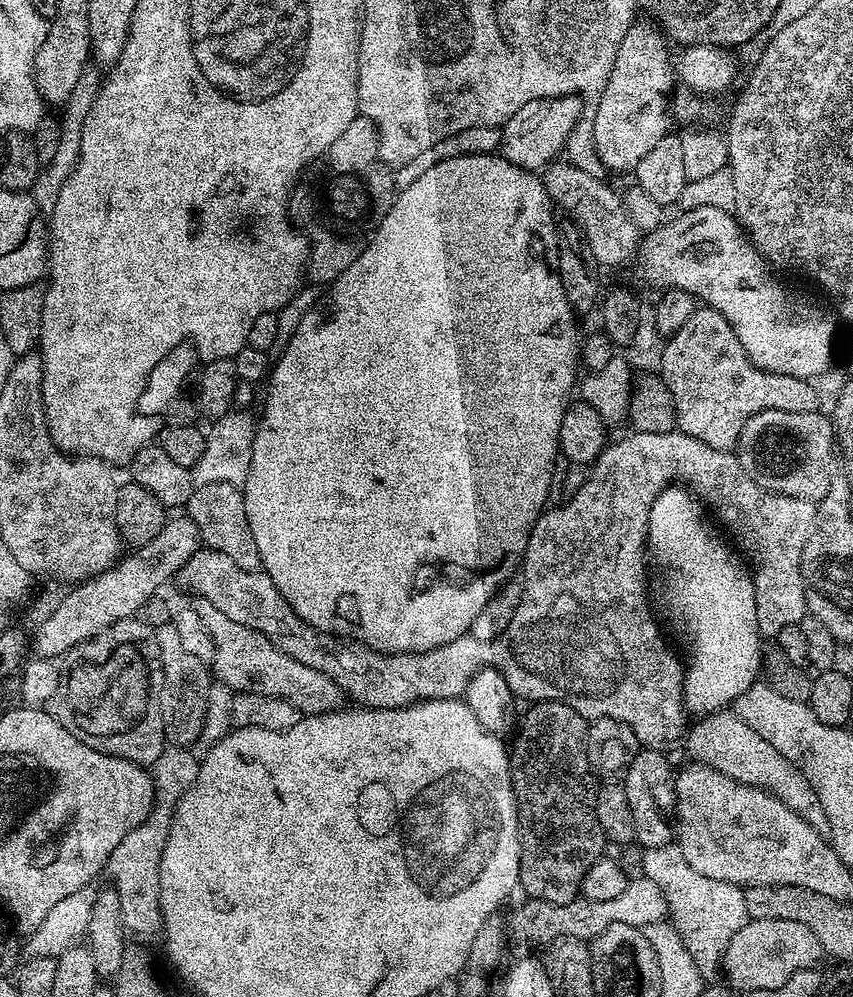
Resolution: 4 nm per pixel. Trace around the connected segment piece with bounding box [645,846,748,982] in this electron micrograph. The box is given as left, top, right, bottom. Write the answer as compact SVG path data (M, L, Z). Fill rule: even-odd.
M676 846L647 849L645 876L662 890L668 903L667 919L674 926L674 930L678 930L686 950L690 950L694 966L698 966L705 981L715 981L712 979L721 975L724 951L730 938L734 938L734 934L738 934L738 930L742 930L742 926L748 920L748 898L745 889L738 884L698 874L698 870L688 865L686 858Z

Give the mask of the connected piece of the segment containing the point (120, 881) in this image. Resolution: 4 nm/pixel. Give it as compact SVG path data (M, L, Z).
M165 747L163 754L150 765L152 774L152 785L156 791L156 797L152 803L150 814L142 823L134 830L130 830L130 834L126 834L126 838L122 838L122 842L118 842L118 846L114 850L114 854L108 859L106 865L107 875L112 875L116 879L114 885L115 894L121 900L121 918L125 929L133 928L136 932L156 932L159 933L162 928L160 919L160 859L162 858L162 850L166 846L166 838L170 832L172 825L172 815L176 812L176 803L179 802L181 796L187 794L190 786L194 786L194 782L198 778L198 770L200 769L200 760L195 751L188 748Z

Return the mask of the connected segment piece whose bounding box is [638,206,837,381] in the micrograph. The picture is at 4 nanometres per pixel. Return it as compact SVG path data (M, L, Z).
M698 206L681 211L680 214L677 220L676 217L669 219L667 224L647 233L641 239L638 249L641 278L646 283L653 284L656 290L681 288L692 292L697 301L722 313L738 334L738 342L742 342L746 354L762 370L807 381L816 378L812 376L822 375L832 364L832 343L836 340L837 324L834 316L832 321L830 313L820 313L814 305L791 296L772 277L773 269L748 239L731 211L714 206Z

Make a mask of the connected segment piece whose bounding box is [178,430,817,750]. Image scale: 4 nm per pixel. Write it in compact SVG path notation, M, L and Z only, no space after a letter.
M673 430L666 434L646 434L645 432L633 431L631 435L626 437L625 440L618 441L616 445L613 443L611 447L601 452L599 458L591 465L590 471L592 473L585 478L584 485L565 504L560 504L557 508L549 507L547 510L541 512L536 520L536 524L532 528L528 545L522 557L522 579L524 581L522 602L518 602L518 610L514 610L514 618L510 618L510 626L506 626L506 630L502 635L494 638L490 642L478 642L472 639L471 635L465 634L454 638L454 642L446 642L446 646L438 646L434 650L426 650L425 652L379 652L373 648L366 647L364 644L338 642L337 637L329 636L326 632L319 632L319 630L311 628L304 620L298 618L298 614L294 614L294 610L286 602L286 598L282 598L278 586L274 586L274 582L270 579L267 572L263 570L257 570L255 572L242 570L242 566L234 566L234 562L230 562L230 558L226 558L226 554L218 554L212 551L211 548L206 547L201 547L188 559L186 566L180 569L178 573L178 581L180 580L182 587L189 588L193 592L193 597L210 602L210 606L214 606L214 610L222 610L222 614L226 614L226 618L231 618L233 622L238 622L238 626L246 626L250 630L262 634L262 638L270 641L282 654L294 658L294 662L302 662L302 666L310 666L310 670L318 670L318 674L326 674L326 678L334 681L351 699L352 696L356 699L353 701L359 702L361 705L369 708L405 708L411 704L418 704L421 700L461 699L473 674L478 669L487 666L489 668L497 668L503 674L506 682L510 686L510 690L516 693L517 697L524 699L525 696L528 702L535 702L537 700L561 700L563 704L570 705L579 716L584 717L589 722L602 718L603 716L606 718L618 718L618 722L626 722L626 726L630 726L630 730L634 730L634 734L639 738L643 747L664 750L667 749L667 744L674 743L679 736L681 739L686 732L686 725L684 726L684 716L686 717L686 709L684 706L684 678L686 668L682 663L681 657L679 660L672 653L671 646L664 641L664 636L660 633L661 621L654 611L653 601L651 604L648 601L647 594L644 593L644 579L647 576L649 579L650 576L650 564L646 559L646 549L648 548L648 519L650 518L650 510L654 506L654 502L664 492L665 488L669 487L673 482L679 482L681 485L691 489L707 505L711 515L713 517L716 515L728 527L729 533L727 532L727 535L731 537L735 547L743 553L747 563L750 565L752 581L754 582L754 594L756 595L756 609L758 610L758 630L760 631L761 637L764 638L768 638L768 636L772 636L772 638L779 637L780 632L786 630L786 626L799 624L801 618L808 612L808 603L806 602L806 594L804 593L804 579L802 578L802 570L800 567L802 566L802 550L806 546L806 538L810 538L810 530L816 525L817 505L810 500L794 498L793 496L783 496L777 492L765 490L754 479L753 473L749 469L748 473L740 465L740 460L736 457L736 454L723 452L722 450L714 450L710 446L698 442L698 438L687 436L685 432Z

